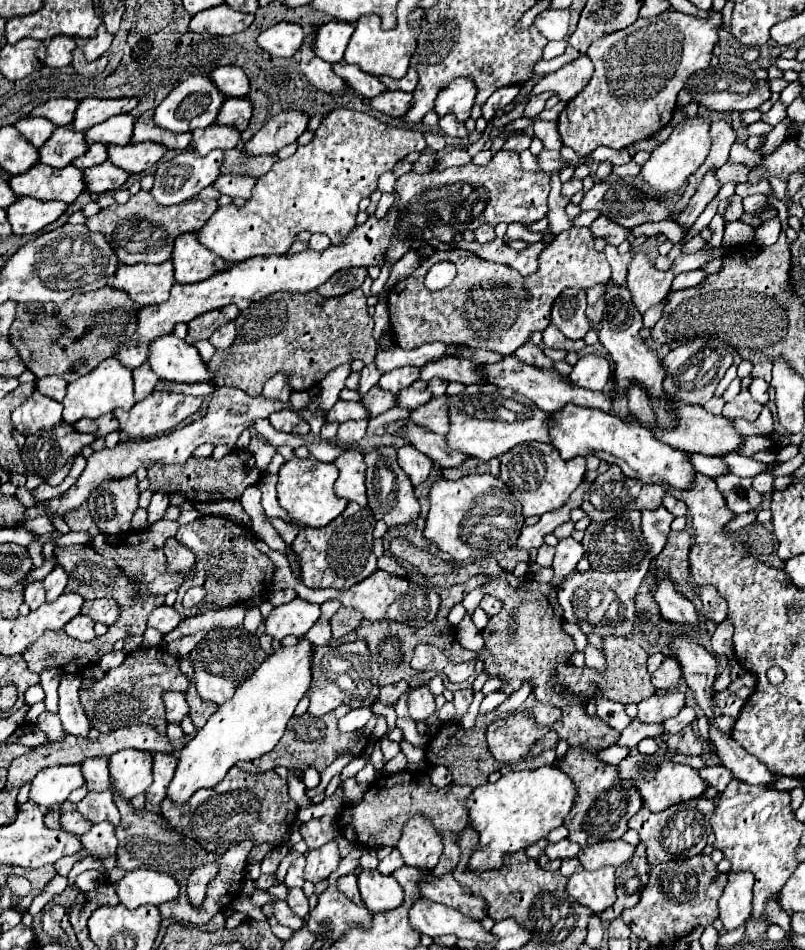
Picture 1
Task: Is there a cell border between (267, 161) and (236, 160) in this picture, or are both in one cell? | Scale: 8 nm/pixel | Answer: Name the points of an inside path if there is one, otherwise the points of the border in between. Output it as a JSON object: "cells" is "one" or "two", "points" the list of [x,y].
{"cells":"one","points":[[252,161]]}

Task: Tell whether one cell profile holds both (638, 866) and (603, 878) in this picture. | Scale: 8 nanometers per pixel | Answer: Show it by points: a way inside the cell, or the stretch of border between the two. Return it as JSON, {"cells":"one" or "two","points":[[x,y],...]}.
{"cells":"two","points":[[600,916],[604,911],[606,911],[606,909],[609,909],[616,902],[617,899],[617,895],[615,892],[615,868]]}

